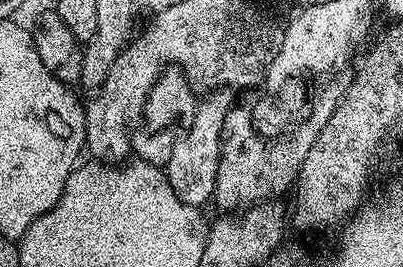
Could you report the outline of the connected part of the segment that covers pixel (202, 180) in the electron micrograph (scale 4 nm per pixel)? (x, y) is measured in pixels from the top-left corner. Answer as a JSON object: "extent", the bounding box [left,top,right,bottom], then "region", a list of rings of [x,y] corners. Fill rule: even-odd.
{"extent":[166,90,234,208],"region":[[[216,90],[205,95],[197,103],[194,122],[177,140],[170,154],[170,162],[166,165],[166,175],[174,194],[182,198],[192,208],[200,208],[212,200],[218,178],[220,165],[220,131],[224,128],[226,114],[234,107],[233,93],[228,90]]]}

